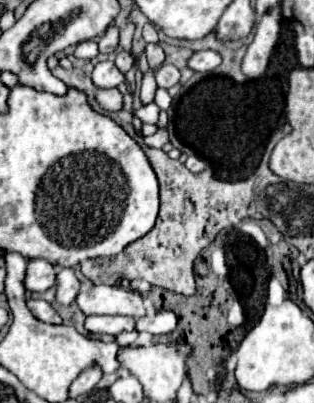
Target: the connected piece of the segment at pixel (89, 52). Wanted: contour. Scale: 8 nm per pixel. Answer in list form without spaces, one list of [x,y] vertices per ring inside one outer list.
[[[83,41],[83,43],[79,43],[77,47],[75,47],[75,57],[79,57],[79,59],[95,59],[97,57],[97,43],[95,41]]]

